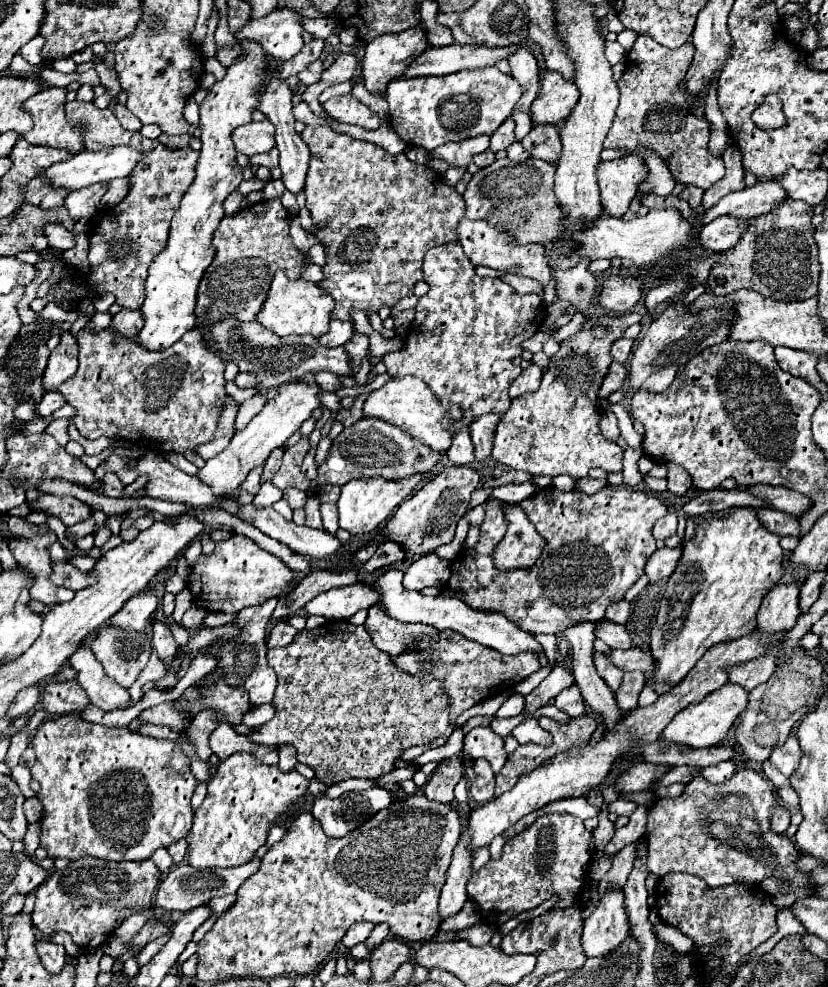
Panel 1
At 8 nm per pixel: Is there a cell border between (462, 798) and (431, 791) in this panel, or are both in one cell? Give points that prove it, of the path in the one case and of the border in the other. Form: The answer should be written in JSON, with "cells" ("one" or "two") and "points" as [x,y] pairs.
{"cells":"two","points":[[455,800],[454,789],[458,782],[464,776]]}

